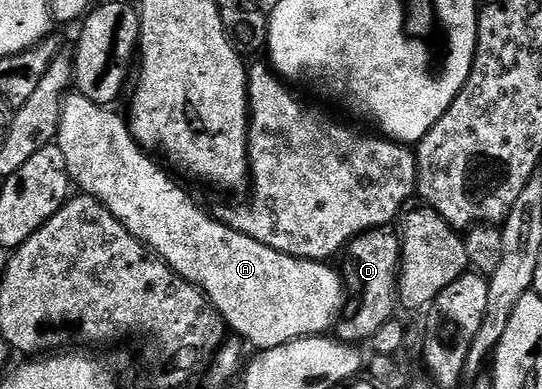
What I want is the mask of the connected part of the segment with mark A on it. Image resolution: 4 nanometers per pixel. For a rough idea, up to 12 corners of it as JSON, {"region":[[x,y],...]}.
{"region":[[69,92],[73,186],[253,350],[327,334],[323,261],[199,209],[117,110]]}

